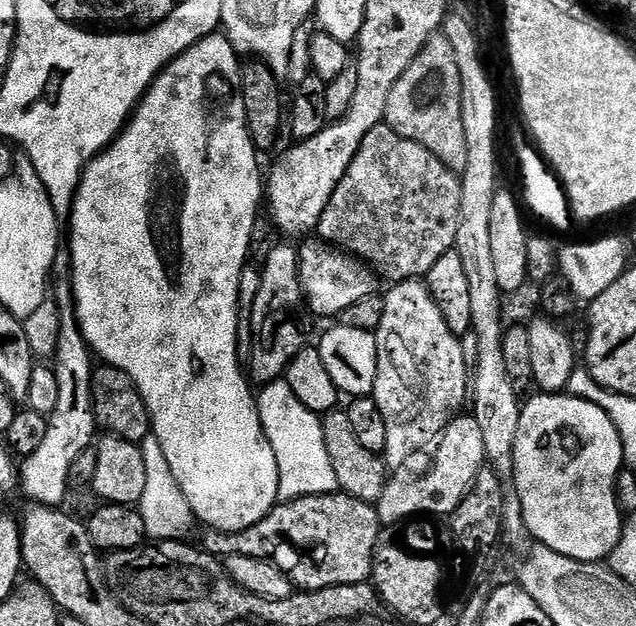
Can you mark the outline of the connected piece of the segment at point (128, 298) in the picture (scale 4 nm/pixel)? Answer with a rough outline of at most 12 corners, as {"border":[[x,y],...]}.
{"border":[[200,39],[73,199],[89,350],[194,516],[279,469],[237,356],[263,171]]}

